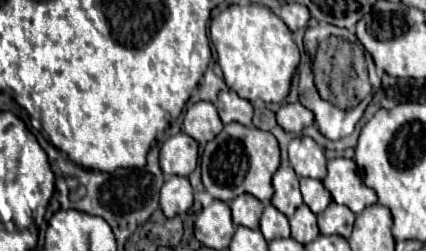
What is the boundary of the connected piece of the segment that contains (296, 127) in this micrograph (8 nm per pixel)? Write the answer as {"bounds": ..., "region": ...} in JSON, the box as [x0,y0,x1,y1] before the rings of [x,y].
{"bounds":[277,101,313,133],"region":[[[299,101],[297,103],[287,103],[277,111],[277,123],[291,133],[301,133],[305,127],[313,123],[313,113],[305,109]]]}

